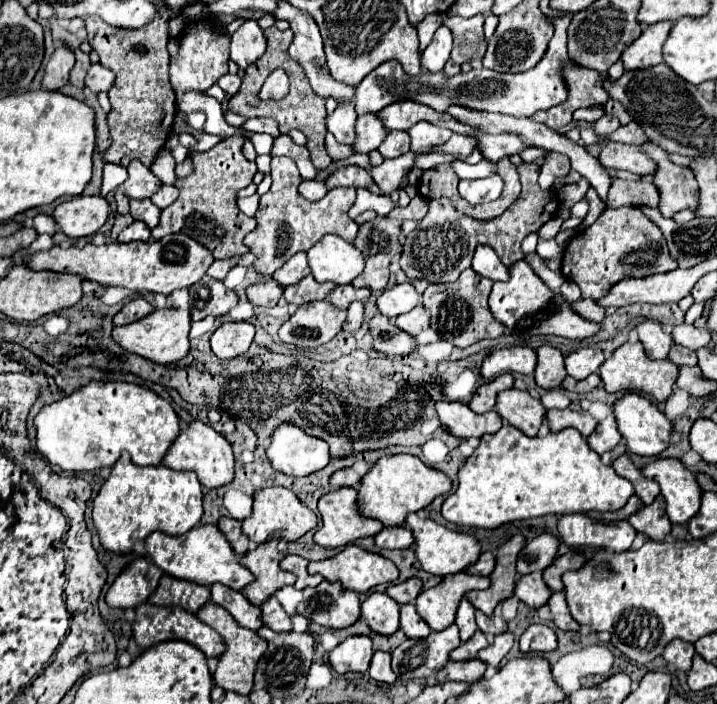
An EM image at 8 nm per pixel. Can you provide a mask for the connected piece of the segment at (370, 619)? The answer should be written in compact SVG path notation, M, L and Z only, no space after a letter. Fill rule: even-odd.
M373 593L361 603L361 615L379 635L393 635L399 629L399 603L385 593Z

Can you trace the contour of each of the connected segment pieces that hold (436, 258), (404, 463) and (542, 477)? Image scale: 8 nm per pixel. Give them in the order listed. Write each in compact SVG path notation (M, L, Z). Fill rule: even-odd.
M525 163L519 165L519 179L521 179L521 195L519 199L501 215L495 217L491 221L477 221L473 217L467 217L463 213L457 213L455 207L451 205L449 199L441 197L441 199L433 199L429 203L429 213L419 221L417 229L413 229L405 243L403 243L403 251L401 251L401 271L411 279L425 279L427 283L453 283L457 281L457 277L461 275L461 271L471 267L471 257L477 245L489 245L495 249L495 253L499 255L499 259L503 261L503 265L511 267L513 263L525 259L525 253L521 251L521 241L529 235L541 229L541 225L545 225L549 221L549 217L553 219L559 211L559 197L553 189L543 191L537 183L539 177L539 165L537 163Z
M391 455L381 457L363 477L359 485L359 507L363 515L381 521L385 527L401 527L409 513L425 509L435 497L449 491L451 479L445 473L427 467L413 455Z
M503 425L493 435L483 435L475 453L467 459L459 471L459 487L443 503L443 517L455 525L497 529L511 521L541 517L541 515L565 515L587 511L617 511L635 493L633 485L619 477L611 465L603 465L601 457L589 449L587 441L577 429L565 429L559 433L547 433L545 437L527 437L519 429Z

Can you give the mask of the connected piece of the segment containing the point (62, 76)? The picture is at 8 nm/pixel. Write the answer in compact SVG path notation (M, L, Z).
M59 45L55 49L55 53L49 59L49 65L45 69L45 77L43 77L43 87L49 91L59 91L63 85L67 85L69 81L69 71L75 65L75 55L71 49Z

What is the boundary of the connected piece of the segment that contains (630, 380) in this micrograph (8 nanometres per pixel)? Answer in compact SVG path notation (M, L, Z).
M623 343L619 349L613 351L613 355L599 367L599 377L603 381L603 387L607 393L617 393L617 391L643 391L657 401L667 401L667 397L673 393L675 379L679 375L679 367L671 363L669 359L665 361L651 361L643 345L637 343Z

